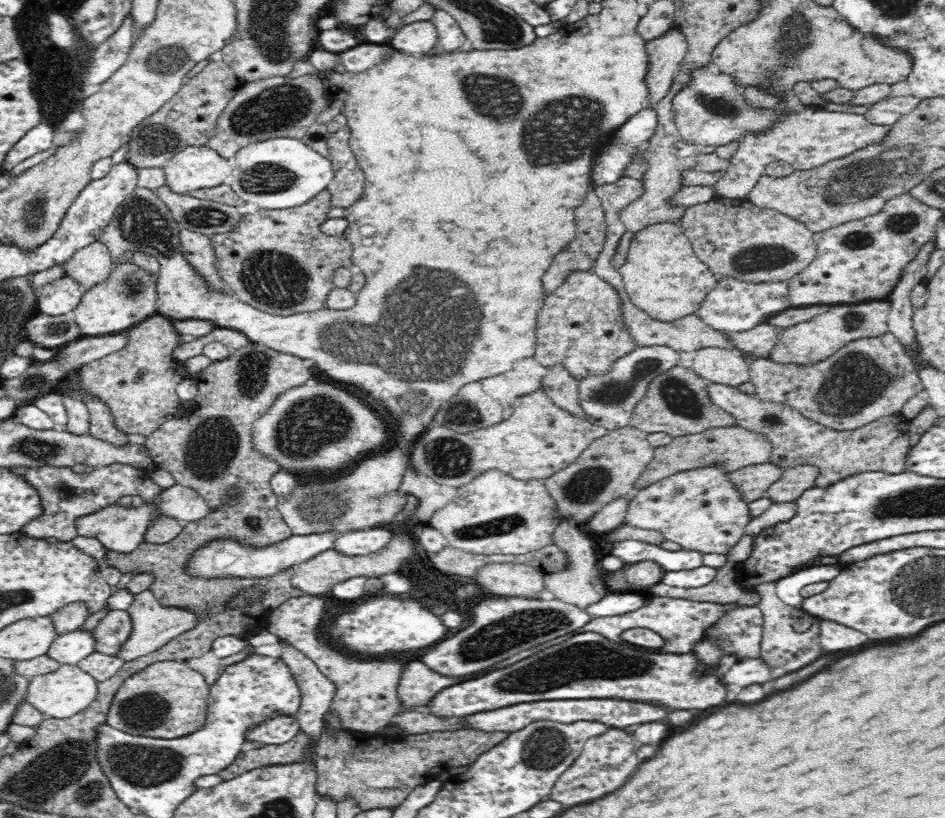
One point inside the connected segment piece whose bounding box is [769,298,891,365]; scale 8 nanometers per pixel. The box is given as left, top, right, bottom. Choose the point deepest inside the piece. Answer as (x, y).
(812, 341)

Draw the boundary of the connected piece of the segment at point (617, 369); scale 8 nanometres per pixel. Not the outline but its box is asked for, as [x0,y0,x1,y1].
[579,346,680,431]

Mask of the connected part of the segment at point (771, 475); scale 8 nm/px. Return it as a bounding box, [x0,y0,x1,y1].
[730,462,784,503]

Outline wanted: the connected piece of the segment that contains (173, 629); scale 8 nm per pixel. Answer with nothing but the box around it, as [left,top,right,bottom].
[116,589,196,664]

